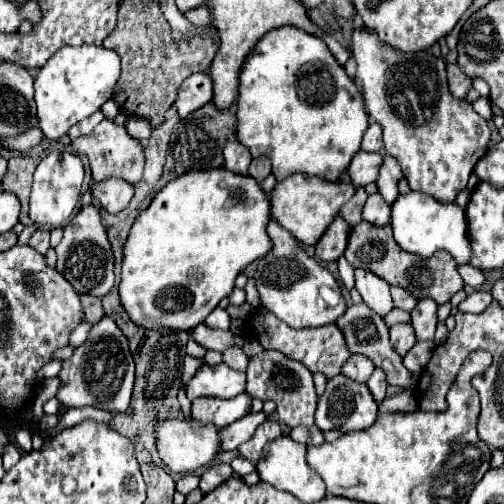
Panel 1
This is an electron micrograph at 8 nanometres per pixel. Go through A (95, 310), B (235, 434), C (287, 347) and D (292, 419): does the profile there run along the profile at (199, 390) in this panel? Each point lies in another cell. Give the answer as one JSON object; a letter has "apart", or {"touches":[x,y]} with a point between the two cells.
{"A":"apart","B":"apart","C":"apart","D":{"touches":[245,381]}}

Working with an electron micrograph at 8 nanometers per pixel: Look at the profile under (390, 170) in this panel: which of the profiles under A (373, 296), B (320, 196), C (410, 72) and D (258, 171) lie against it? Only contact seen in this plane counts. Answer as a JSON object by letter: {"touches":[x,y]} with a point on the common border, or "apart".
{"A":"apart","B":"apart","C":{"touches":[396,160]},"D":"apart"}

